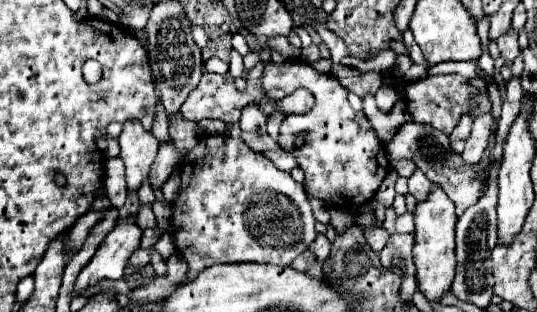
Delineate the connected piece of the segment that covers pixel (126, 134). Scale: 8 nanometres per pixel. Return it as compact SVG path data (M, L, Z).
M126 120L118 142L122 148L120 158L126 164L128 190L138 190L140 182L150 172L154 156L158 154L158 140L152 132L144 130L138 120Z

